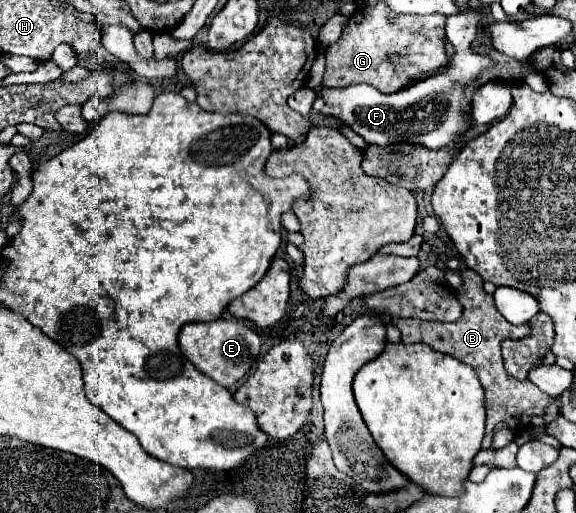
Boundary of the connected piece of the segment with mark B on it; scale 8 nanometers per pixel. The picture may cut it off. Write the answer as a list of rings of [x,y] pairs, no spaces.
[[[462,267],[460,269],[462,285],[456,289],[456,297],[462,305],[462,317],[454,323],[440,323],[440,321],[420,321],[420,319],[396,319],[392,321],[394,327],[400,329],[402,333],[402,343],[426,343],[430,349],[436,349],[438,353],[456,357],[458,361],[472,365],[478,373],[478,379],[482,381],[484,393],[486,393],[486,435],[482,441],[482,449],[488,449],[492,445],[492,435],[494,427],[500,421],[506,421],[510,429],[518,435],[528,429],[530,419],[534,415],[544,415],[546,407],[554,401],[546,393],[542,393],[534,383],[518,381],[510,377],[502,365],[500,357],[500,341],[504,337],[514,337],[522,339],[528,335],[530,327],[528,325],[512,325],[508,323],[494,305],[494,297],[484,293],[482,277],[472,271]]]

